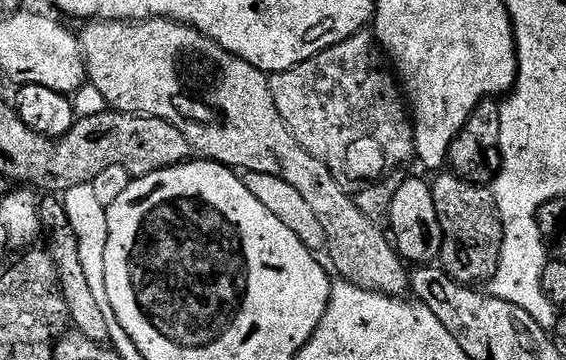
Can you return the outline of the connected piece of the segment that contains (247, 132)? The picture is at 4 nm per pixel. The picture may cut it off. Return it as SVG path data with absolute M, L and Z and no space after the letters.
M100 20L83 28L80 43L89 83L100 90L113 111L160 118L176 126L199 157L215 164L284 178L288 186L300 190L324 226L325 251L330 252L333 271L338 271L345 283L396 297L409 289L407 265L391 237L356 210L354 196L338 185L339 177L333 176L324 162L312 158L280 118L267 73L178 20Z

